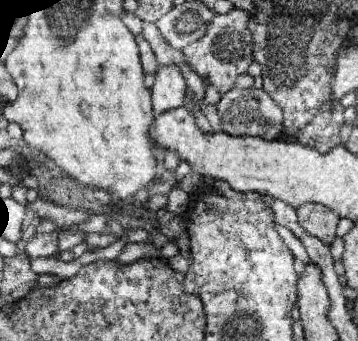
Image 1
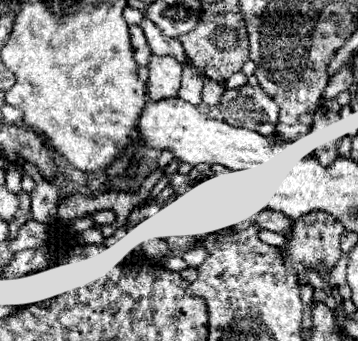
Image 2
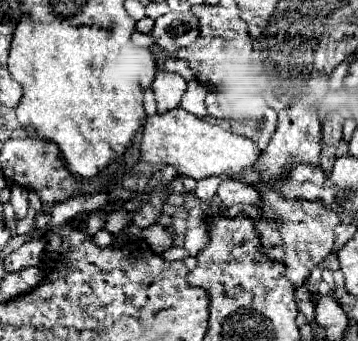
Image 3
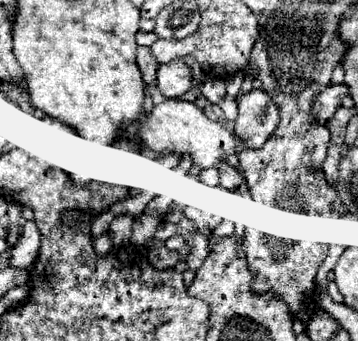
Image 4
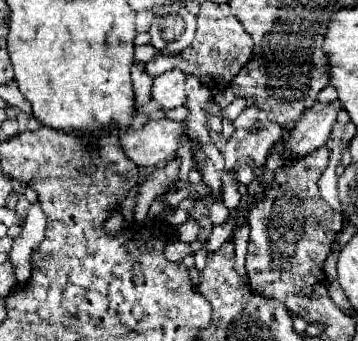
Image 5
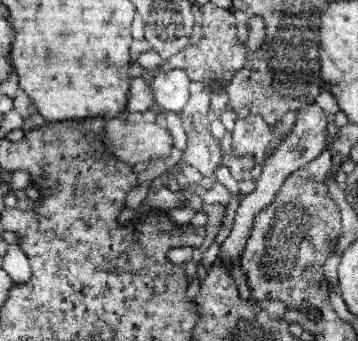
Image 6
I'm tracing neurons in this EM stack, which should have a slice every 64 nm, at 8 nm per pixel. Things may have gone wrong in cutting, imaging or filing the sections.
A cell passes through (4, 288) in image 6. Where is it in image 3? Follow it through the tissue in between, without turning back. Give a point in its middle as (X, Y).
(31, 253)

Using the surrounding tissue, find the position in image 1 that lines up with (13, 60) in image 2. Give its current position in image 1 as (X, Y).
(17, 72)

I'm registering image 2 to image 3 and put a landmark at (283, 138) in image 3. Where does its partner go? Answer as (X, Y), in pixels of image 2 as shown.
(280, 131)

